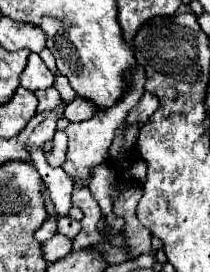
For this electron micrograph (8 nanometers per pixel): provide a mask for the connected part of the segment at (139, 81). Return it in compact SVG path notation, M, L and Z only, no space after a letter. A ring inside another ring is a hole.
M137 66L137 70L129 76L129 90L125 94L125 98L121 100L121 104L113 106L111 110L103 110L99 114L95 114L93 118L85 120L85 122L79 122L79 124L69 124L69 128L65 130L67 136L69 136L69 148L67 148L67 160L65 164L61 166L75 182L87 186L89 184L89 178L91 178L91 168L105 162L107 160L107 150L113 142L113 136L115 136L115 130L123 126L125 118L127 118L127 112L135 106L135 102L139 102L141 94L145 92L143 84L145 84L145 70L141 70L141 66Z

